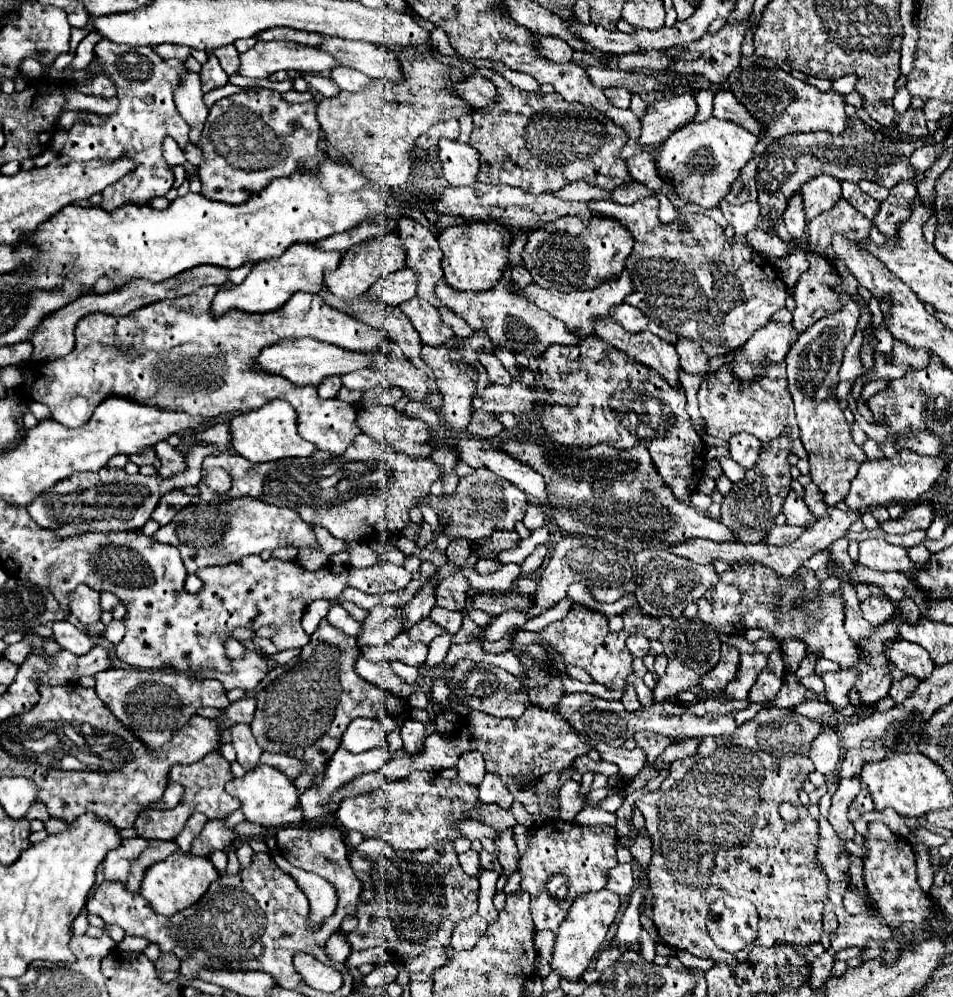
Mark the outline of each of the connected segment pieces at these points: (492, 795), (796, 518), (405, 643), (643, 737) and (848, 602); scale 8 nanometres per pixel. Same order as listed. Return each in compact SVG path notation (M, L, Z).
M487 774L479 786L479 792L481 792L481 802L485 804L497 804L499 808L505 810L509 810L513 804L513 794L507 790L507 786L497 774Z
M795 492L787 494L787 498L783 502L783 514L787 516L787 524L791 524L791 526L815 522L815 516L809 512L809 508L805 508L805 502Z
M403 632L397 638L393 638L389 644L363 646L361 654L369 660L375 660L375 662L387 662L387 664L389 662L403 662L403 664L419 668L427 658L427 646L411 642L407 638L407 634Z
M637 732L635 740L637 740L637 746L639 746L639 748L645 752L645 756L647 756L645 766L655 766L655 760L665 752L667 746L683 742L683 740L673 740L673 738L667 738L667 736L653 734L653 732Z
M843 584L841 592L845 596L845 630L849 632L849 638L857 644L863 642L863 636L871 632L871 624L861 616L859 610L859 598L853 584Z

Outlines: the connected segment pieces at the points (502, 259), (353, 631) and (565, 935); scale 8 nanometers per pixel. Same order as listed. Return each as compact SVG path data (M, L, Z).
M475 220L461 226L449 226L439 232L439 244L443 250L443 272L445 280L451 288L457 290L489 290L493 284L497 284L509 266L509 246L513 238L507 226L497 224L495 220Z
M335 604L335 606L329 610L327 620L329 620L335 628L343 630L345 634L349 634L349 636L353 636L353 638L357 638L357 636L361 634L361 624L355 622L355 620L343 610L341 604Z
M601 890L589 896L581 896L573 902L573 908L569 908L565 922L557 928L557 936L555 936L555 948L553 948L553 958L551 958L551 968L565 980L579 980L581 974L587 970L587 966L591 964L593 956L599 952L601 942L605 942L607 930L615 920L615 914L619 910L619 896L609 892L609 890Z

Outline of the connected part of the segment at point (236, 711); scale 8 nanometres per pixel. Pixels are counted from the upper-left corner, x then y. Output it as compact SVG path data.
M243 698L237 702L231 702L221 716L221 724L219 724L219 732L221 728L227 728L235 722L243 722L243 724L251 724L253 720L253 712L255 712L255 698Z

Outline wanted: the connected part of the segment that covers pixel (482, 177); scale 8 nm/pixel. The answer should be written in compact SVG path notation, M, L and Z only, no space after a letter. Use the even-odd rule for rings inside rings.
M479 68L479 74L495 80L497 90L501 92L497 104L491 104L489 108L477 110L473 114L475 126L469 144L477 148L481 154L481 168L477 174L479 182L515 186L533 196L539 196L547 190L561 190L563 186L577 180L585 180L587 184L607 192L631 182L625 168L625 160L619 158L619 150L627 144L627 134L621 128L617 128L611 120L605 120L601 112L597 112L595 108L581 108L579 104L569 104L557 92L539 96L519 90L513 84L509 84L501 74L487 68Z

